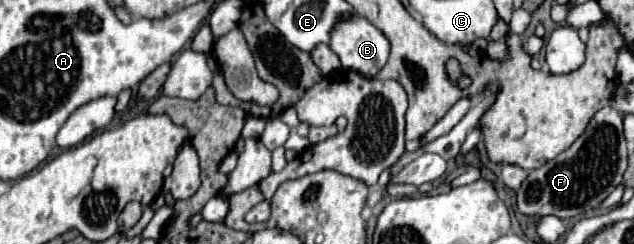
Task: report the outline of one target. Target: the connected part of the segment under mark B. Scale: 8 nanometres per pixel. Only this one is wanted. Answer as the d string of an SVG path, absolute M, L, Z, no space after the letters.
M354 16L348 22L336 24L336 28L332 30L330 48L340 56L342 68L356 70L364 76L376 76L382 70L382 66L388 62L388 56L390 56L390 40L372 22L368 22L362 16Z

